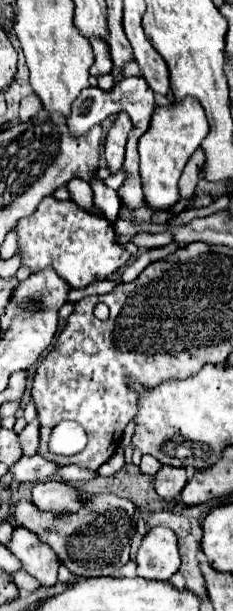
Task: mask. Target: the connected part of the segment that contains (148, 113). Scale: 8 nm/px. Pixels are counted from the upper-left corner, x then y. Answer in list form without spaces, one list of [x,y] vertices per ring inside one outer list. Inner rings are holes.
[[[124,78],[120,84],[116,84],[110,92],[102,92],[100,88],[86,88],[82,90],[82,94],[76,98],[74,102],[74,108],[72,108],[72,114],[68,118],[68,130],[74,138],[78,136],[84,136],[92,126],[99,125],[108,116],[118,114],[119,112],[126,112],[130,118],[132,118],[133,131],[130,132],[127,144],[124,160],[124,172],[126,172],[126,180],[124,184],[128,182],[132,188],[118,188],[118,196],[122,200],[124,206],[130,208],[130,212],[138,210],[142,204],[144,204],[144,194],[142,194],[142,188],[140,186],[140,172],[138,172],[138,141],[140,136],[148,130],[148,122],[152,118],[152,112],[154,112],[156,104],[154,104],[154,92],[150,90],[150,86],[146,84],[146,80],[142,78]]]

